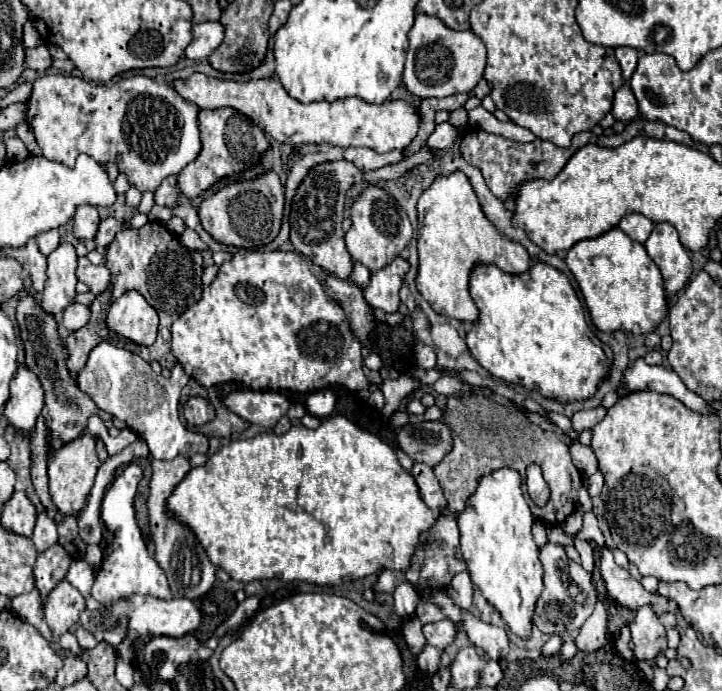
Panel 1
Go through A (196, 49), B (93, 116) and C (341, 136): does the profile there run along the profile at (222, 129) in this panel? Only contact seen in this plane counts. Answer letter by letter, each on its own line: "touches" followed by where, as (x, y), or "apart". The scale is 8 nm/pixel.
A: apart
B: touches (200, 142)
C: touches (239, 113)

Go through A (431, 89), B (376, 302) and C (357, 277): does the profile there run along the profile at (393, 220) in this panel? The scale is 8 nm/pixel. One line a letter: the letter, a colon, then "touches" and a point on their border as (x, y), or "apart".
A: apart
B: touches (386, 264)
C: touches (362, 264)

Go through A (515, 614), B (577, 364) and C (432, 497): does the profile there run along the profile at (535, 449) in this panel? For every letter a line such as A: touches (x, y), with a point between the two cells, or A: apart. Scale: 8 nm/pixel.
A: touches (520, 487)
B: apart
C: touches (441, 488)

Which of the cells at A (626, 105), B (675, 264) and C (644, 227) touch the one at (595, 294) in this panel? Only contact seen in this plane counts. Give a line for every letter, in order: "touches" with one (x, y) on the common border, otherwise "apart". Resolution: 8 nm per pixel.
A: apart
B: touches (658, 268)
C: touches (629, 236)

